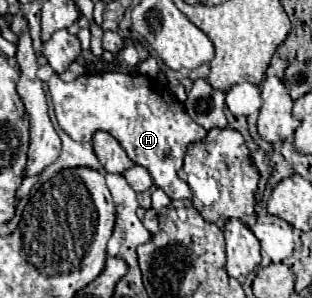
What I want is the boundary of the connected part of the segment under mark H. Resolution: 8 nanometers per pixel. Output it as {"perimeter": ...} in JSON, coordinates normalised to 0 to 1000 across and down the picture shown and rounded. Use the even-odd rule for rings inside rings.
{"perimeter":[[[349,238],[330,252],[266,252],[228,279],[170,252],[157,272],[157,312],[176,359],[176,393],[189,426],[253,480],[285,480],[292,453],[317,433],[356,446],[388,493],[407,507],[413,534],[465,560],[490,601],[490,621],[522,634],[542,668],[593,674],[612,668],[612,634],[567,594],[587,554],[593,507],[612,480],[657,466],[663,440],[638,426],[599,379],[587,346],[561,339],[529,312],[529,299],[452,252]],[[433,352],[471,352],[478,379],[426,379]]]}

